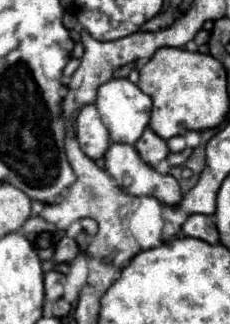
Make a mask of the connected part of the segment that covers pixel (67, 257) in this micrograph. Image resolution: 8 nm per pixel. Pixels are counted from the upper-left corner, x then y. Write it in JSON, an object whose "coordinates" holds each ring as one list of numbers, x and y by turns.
{"coordinates":[[63,236,61,242,59,242,57,248,55,248,53,260,55,260,57,264,63,264,63,262,65,262,65,264,71,264,71,262,77,258,77,254,79,254,79,248,77,248,75,240,69,238,69,236]]}

